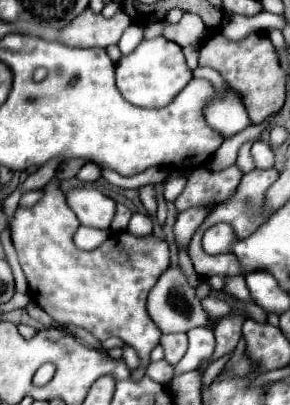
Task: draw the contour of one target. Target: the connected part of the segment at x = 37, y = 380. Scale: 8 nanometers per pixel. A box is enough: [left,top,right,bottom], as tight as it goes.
[33,364,55,385]

